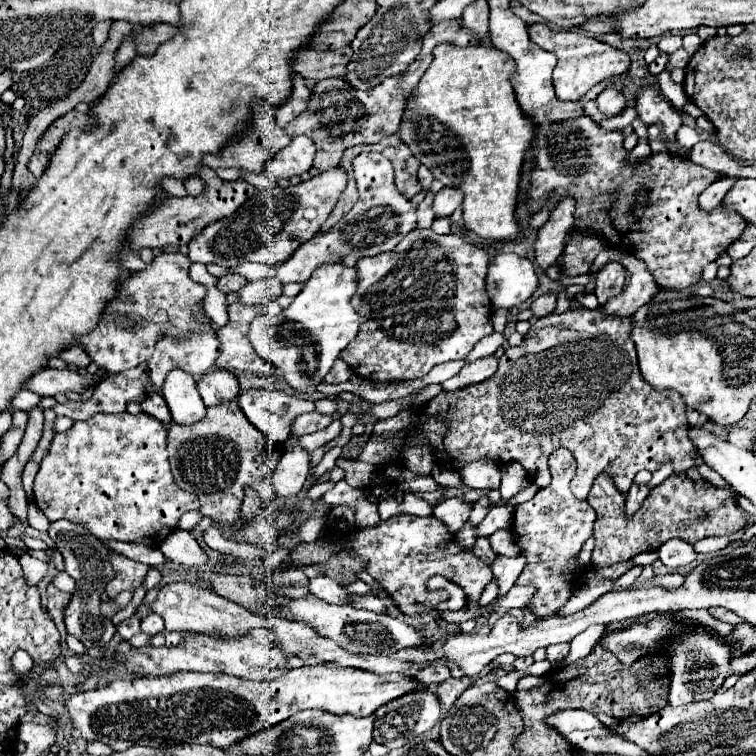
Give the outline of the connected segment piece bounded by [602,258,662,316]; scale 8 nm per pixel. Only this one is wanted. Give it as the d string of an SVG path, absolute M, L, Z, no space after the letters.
M626 260L624 262L626 270L630 272L632 280L630 286L626 288L626 292L618 294L616 298L612 298L602 310L606 314L616 314L616 316L632 316L638 308L642 308L644 304L648 304L652 300L652 296L656 296L662 286L658 286L658 282L652 278L652 274L646 270L644 262L640 260Z

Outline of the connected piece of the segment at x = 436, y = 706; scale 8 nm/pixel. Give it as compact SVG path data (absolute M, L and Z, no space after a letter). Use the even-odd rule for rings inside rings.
M418 690L412 694L406 694L404 698L396 698L388 702L386 706L376 710L376 722L374 722L374 742L392 748L402 748L408 742L412 742L416 736L422 736L428 732L434 724L440 722L440 702L434 692L430 690Z

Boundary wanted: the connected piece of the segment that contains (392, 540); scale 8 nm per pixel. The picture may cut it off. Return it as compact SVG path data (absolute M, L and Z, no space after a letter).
M394 516L390 520L382 521L376 526L358 528L356 530L356 538L352 540L352 550L362 558L368 574L380 584L380 588L394 600L394 604L400 608L402 614L410 614L410 616L420 616L424 614L424 606L426 610L436 608L438 602L446 600L444 592L428 592L428 580L436 574L456 582L468 596L468 600L480 600L480 594L484 590L484 586L492 580L492 570L488 564L484 564L474 552L472 548L462 548L458 546L458 542L454 540L454 536L448 532L448 528L444 526L444 522L436 520L434 516Z

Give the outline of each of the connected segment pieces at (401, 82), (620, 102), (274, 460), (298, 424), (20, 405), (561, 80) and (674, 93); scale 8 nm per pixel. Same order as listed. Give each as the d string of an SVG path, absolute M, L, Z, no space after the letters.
M420 54L420 57L416 58L405 73L386 78L380 86L376 86L368 92L354 90L344 78L320 80L312 90L312 102L326 102L326 108L316 108L312 112L306 110L304 114L300 114L296 120L292 120L288 124L286 132L292 138L298 134L306 134L314 140L314 144L316 144L314 166L320 172L336 168L342 158L342 152L346 148L356 146L356 144L376 144L384 136L392 136L398 132L406 98L418 86L420 76L424 74L432 60L431 54L426 58L422 58L422 54Z
M616 88L604 90L596 100L602 114L620 114L626 108L626 98Z
M234 400L208 408L206 418L192 426L172 424L168 432L168 452L174 482L182 490L198 494L200 512L218 522L222 528L238 524L244 486L258 490L268 504L284 504L268 482L268 478L272 478L272 470L276 470L282 450L276 444L270 444L268 438L264 438L264 434L248 422Z
M310 412L310 414L302 414L294 420L292 424L292 434L294 436L304 436L310 432L318 432L324 430L332 424L332 416L320 414L320 412Z
M20 390L12 402L12 408L16 410L32 410L34 406L38 406L40 402L40 396L30 392L30 390Z
M532 24L528 28L532 42L542 50L550 50L556 54L558 64L554 68L554 88L560 100L580 100L592 86L602 82L608 76L624 74L630 68L630 56L622 50L612 48L592 36L586 36L578 30L552 30L546 24Z
M666 69L656 75L655 78L662 94L672 103L675 109L682 110L688 102L688 96L686 96L684 86L673 82L670 72Z

